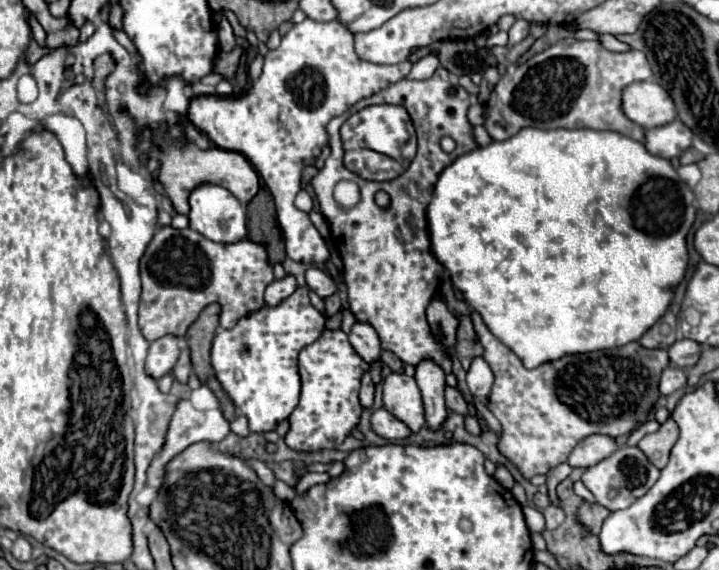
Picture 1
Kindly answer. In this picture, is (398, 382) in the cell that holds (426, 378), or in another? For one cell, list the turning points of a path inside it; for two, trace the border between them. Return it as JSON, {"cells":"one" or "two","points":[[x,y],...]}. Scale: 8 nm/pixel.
{"cells":"two","points":[[414,377],[416,383],[418,384],[418,387],[420,388],[420,393],[422,396],[423,406],[425,409],[426,429]]}

